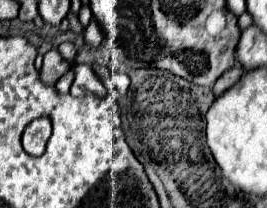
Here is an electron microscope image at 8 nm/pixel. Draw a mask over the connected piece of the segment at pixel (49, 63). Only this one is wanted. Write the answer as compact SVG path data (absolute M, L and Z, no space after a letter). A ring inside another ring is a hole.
M52 49L43 57L43 66L39 71L40 79L48 85L55 85L57 80L70 70L70 65L65 61L57 49Z

